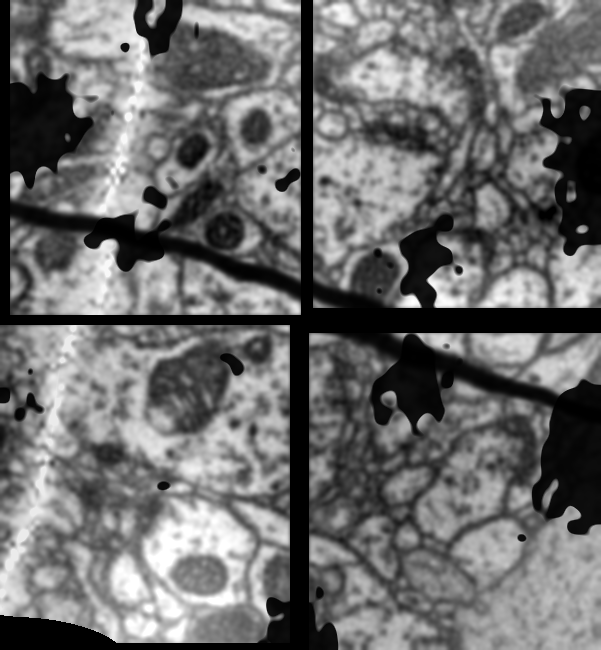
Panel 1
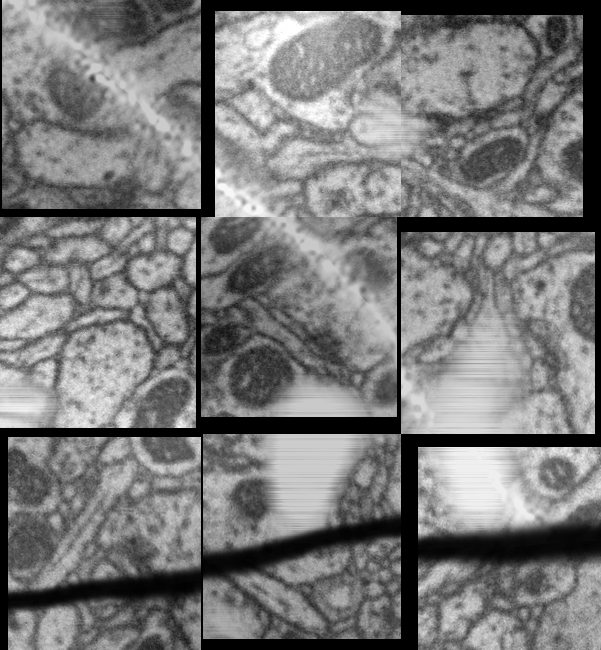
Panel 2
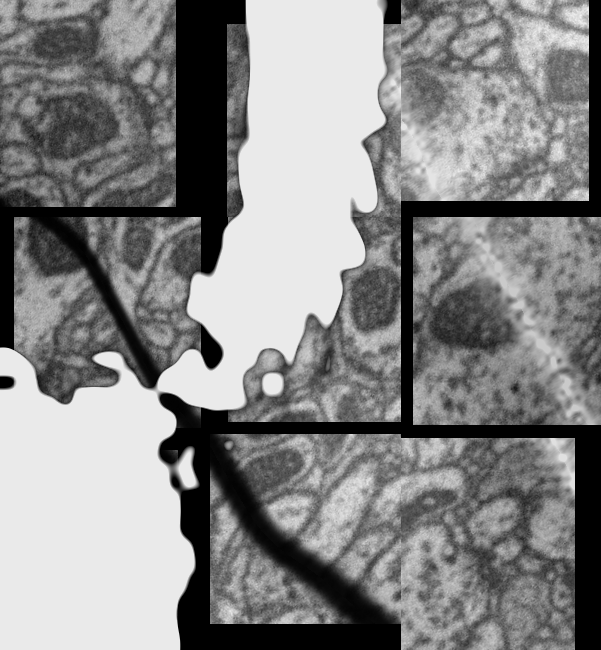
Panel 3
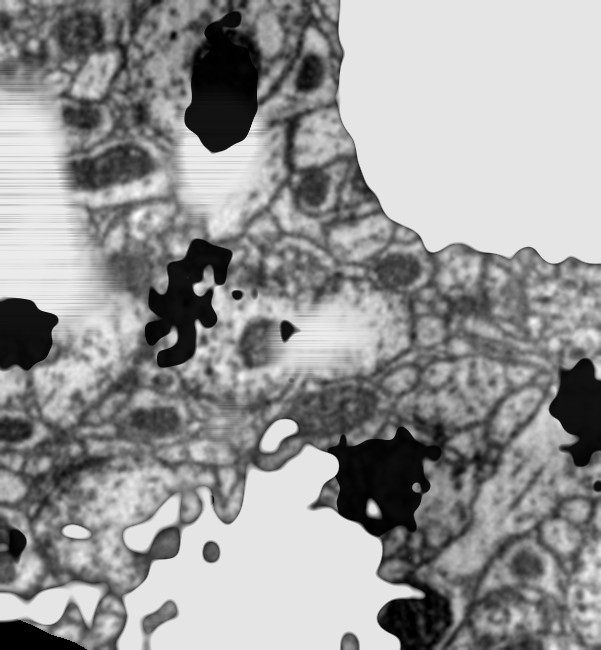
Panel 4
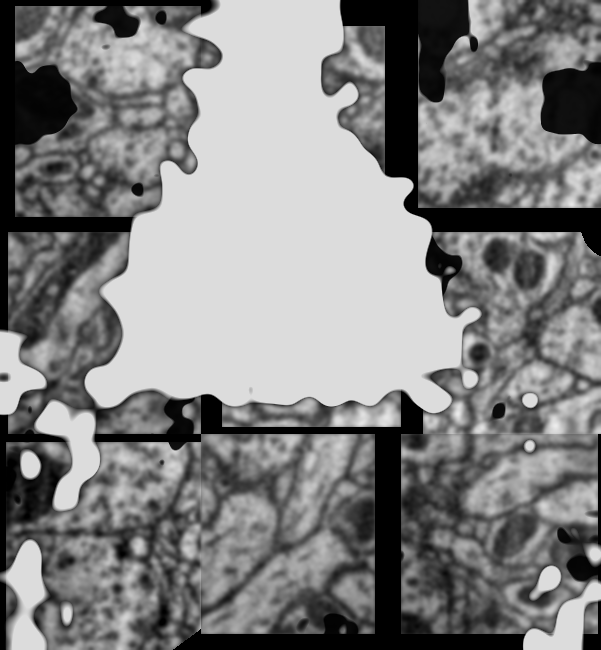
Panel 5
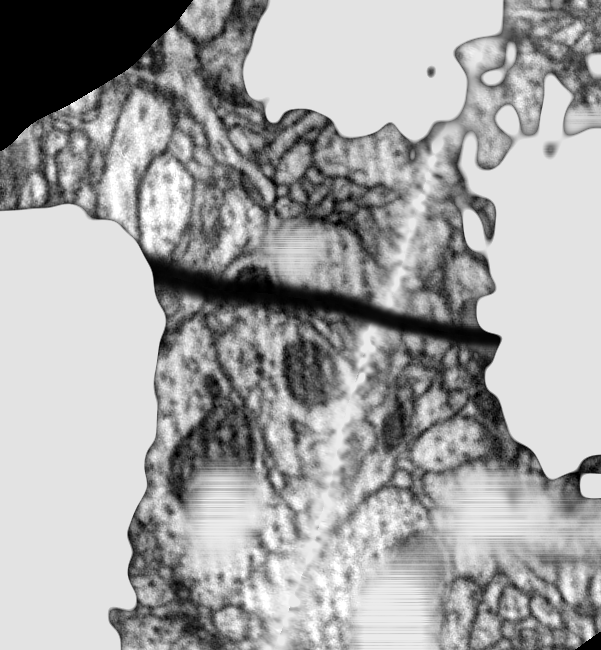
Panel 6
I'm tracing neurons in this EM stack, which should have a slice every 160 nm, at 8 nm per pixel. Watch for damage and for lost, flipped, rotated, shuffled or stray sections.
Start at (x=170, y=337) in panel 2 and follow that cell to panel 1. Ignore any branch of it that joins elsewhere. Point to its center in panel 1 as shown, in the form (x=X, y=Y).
(x=134, y=206)

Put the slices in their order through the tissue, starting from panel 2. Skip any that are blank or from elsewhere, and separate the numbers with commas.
2, 1, 6, 3, 5, 4

